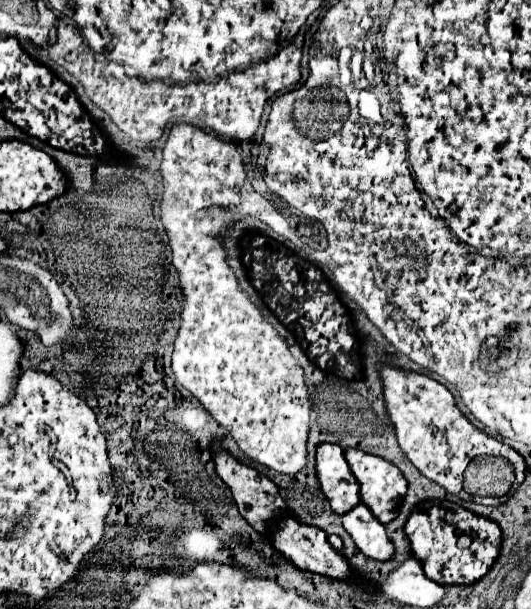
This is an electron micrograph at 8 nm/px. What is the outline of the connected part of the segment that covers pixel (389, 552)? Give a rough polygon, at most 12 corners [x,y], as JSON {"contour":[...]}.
{"contour":[[366,505],[344,513],[342,525],[366,557],[394,555],[384,525]]}

